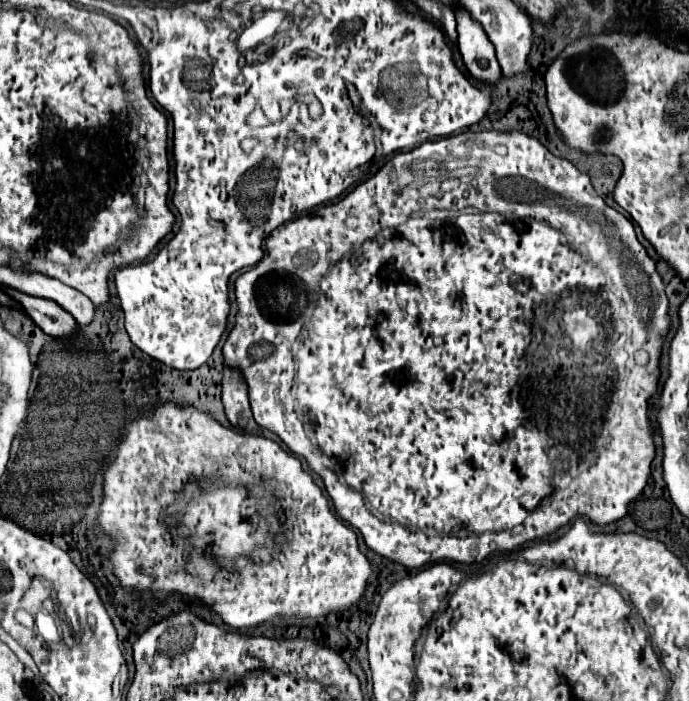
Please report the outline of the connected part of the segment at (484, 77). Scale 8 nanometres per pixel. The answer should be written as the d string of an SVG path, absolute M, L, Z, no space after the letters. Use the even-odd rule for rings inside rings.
M463 8L455 12L455 18L457 18L457 32L459 32L457 46L469 74L479 82L495 86L503 78L503 74L495 58L493 44L489 42L481 24L471 20Z

